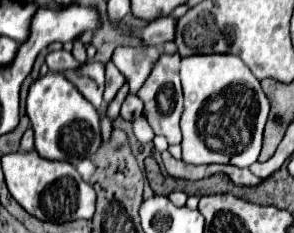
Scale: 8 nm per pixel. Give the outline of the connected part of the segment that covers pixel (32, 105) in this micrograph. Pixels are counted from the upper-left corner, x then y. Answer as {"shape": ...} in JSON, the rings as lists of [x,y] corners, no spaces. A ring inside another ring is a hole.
{"shape":[[[49,72],[37,78],[27,96],[27,116],[35,130],[35,150],[47,160],[65,160],[79,164],[81,158],[93,156],[101,146],[101,116],[99,112],[65,80],[63,74]]]}

